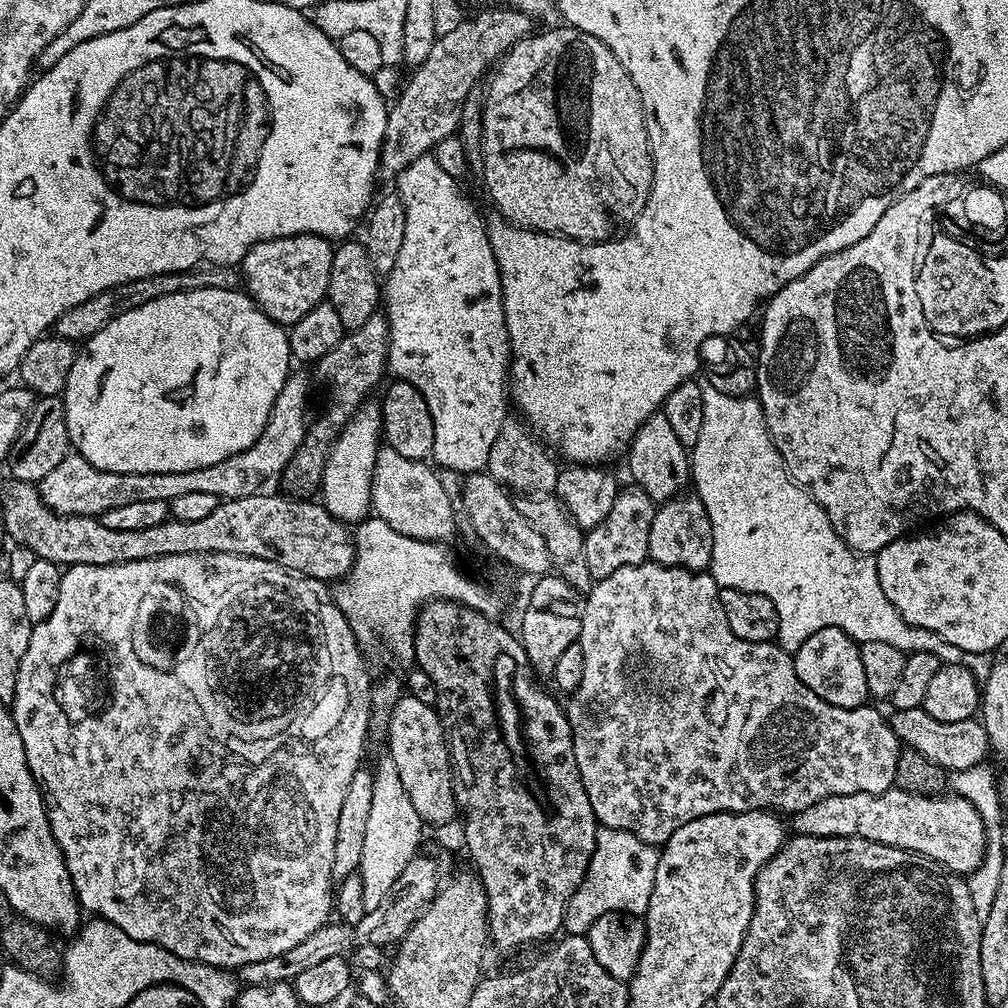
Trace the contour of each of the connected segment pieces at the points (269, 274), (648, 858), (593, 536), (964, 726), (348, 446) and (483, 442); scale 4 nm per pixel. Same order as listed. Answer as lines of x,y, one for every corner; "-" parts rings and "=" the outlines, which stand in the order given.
298,234
286,238
274,238
266,242
258,242
249,250
242,261
242,284
252,301
261,308
275,324
290,326
310,314
314,306
325,303
328,294
328,283
330,282
330,262
334,244
323,236
314,234
=
597,827
594,854
590,858
582,886
578,886
566,906
563,931
570,936
585,935
593,922
602,918
602,914
611,912
626,912
630,916
643,917
650,906
659,857
655,844
642,842
642,838
626,830
=
635,486
621,487
614,498
614,506
610,506
610,514
598,526
587,529
584,537
586,546
586,562
590,566
593,581
614,574
614,570
622,570
622,566
639,566
648,560
650,546
650,522
654,522
657,501
651,500
645,492
=
922,706
910,710
895,710
891,715
890,723
901,745
918,750
922,758
930,758
930,762
949,774
984,764
984,756
989,755
986,730
980,725
979,719
938,722
938,718
930,718
930,714
926,714
=
365,402
340,431
339,438
332,443
318,489
324,509
349,526
359,524
369,515
372,506
374,462
381,447
380,405
376,402
=
424,155
406,170
402,170
400,176
394,181
394,192
402,198
402,206
406,206
406,234
402,238
402,250
398,254
398,262
394,270
386,273
386,279
382,284
382,312
388,317
388,367
389,373
399,380
404,380
414,386
424,398
426,406
430,409
430,416
434,423
434,450
431,459
437,467
445,471
453,471
457,474
483,471
490,456
490,449
494,444
501,426
505,424
506,406
508,407
508,371
512,355
512,343
508,340
508,331
504,321
504,299
502,298
502,286
500,285
500,271
498,262
494,258
494,250
490,246
488,229
485,217
476,213
476,208
466,200
458,185
457,177
451,172
442,170
438,166
435,155

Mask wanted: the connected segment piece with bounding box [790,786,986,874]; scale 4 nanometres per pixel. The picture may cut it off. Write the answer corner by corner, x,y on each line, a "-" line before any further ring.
893,786
882,794
827,796
795,813
791,820
791,831
797,836
866,838
928,856
946,872
970,873
984,857
986,830
982,818
966,798
955,794
919,796

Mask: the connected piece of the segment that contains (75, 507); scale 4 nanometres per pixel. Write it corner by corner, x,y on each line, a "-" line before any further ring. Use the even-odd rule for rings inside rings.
75,454
62,458
62,462
58,462
58,466
54,466
54,470
50,470
50,474
46,474
46,478
39,481
38,487
42,502
48,508
53,508
54,511
60,513
61,516
95,516
99,518
101,514
114,506
126,506
129,502
146,502
144,493
136,492
136,476
134,474
103,472
90,462
86,462
86,458

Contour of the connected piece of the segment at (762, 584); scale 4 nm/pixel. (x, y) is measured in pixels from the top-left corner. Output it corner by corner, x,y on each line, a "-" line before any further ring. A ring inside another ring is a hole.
702,387
702,430
698,433
698,442
694,442
690,450
690,484
702,506
706,506
706,514
710,514
714,534
710,571
714,582
720,589
733,588
768,596
778,614
780,629
775,639
785,652
794,654
798,646
802,646
810,634
818,634
818,630
837,628
859,645
887,642
905,654
934,654
944,664
966,665
981,682
986,678
990,663
987,655
958,650
958,646
940,640
938,634
910,626
910,622
898,614
890,598
886,598
882,582
878,582
875,559
852,551
834,530
826,510
822,510
811,494
788,475
784,460
768,432
759,399
727,396
719,390

